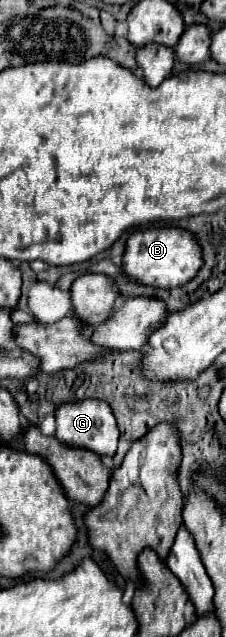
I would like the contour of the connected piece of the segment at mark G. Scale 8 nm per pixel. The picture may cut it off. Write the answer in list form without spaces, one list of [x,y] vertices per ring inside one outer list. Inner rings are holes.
[[[87,398],[87,400],[73,400],[73,402],[63,402],[55,410],[55,420],[57,420],[57,432],[55,436],[69,444],[69,446],[81,446],[87,450],[93,450],[95,454],[107,454],[113,456],[117,450],[117,440],[119,440],[119,426],[113,416],[113,410],[109,408],[107,402]]]

